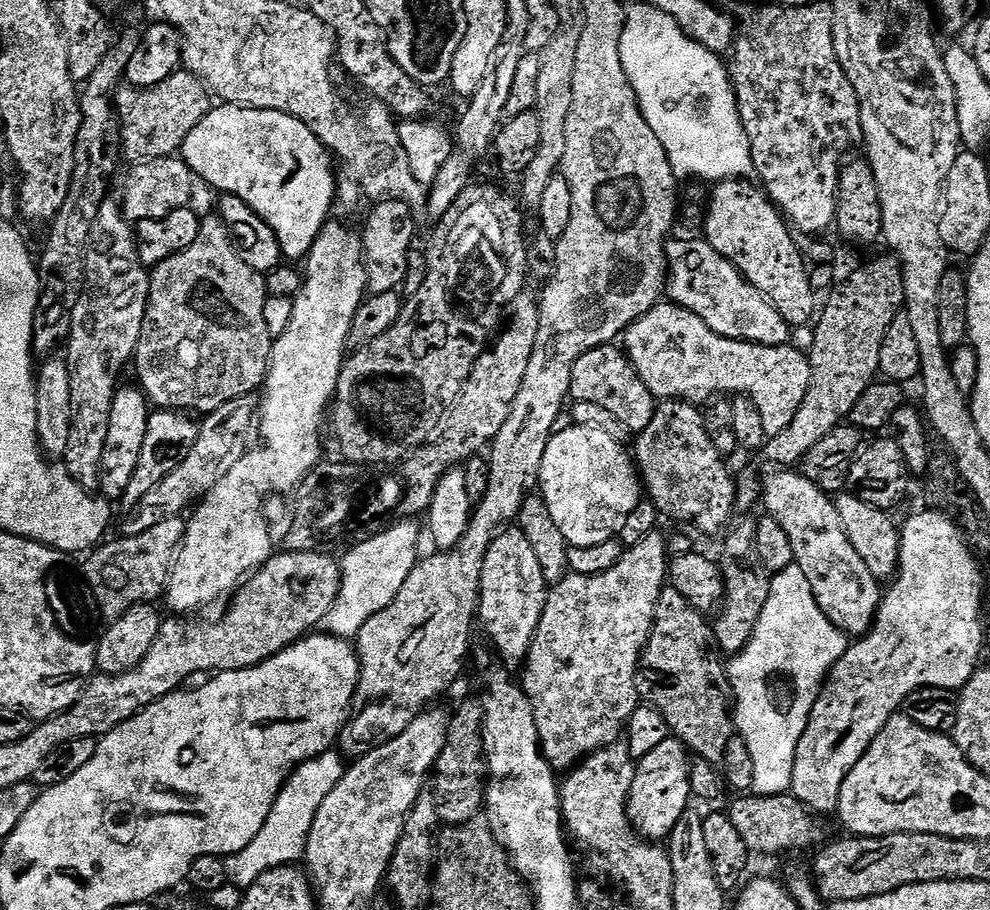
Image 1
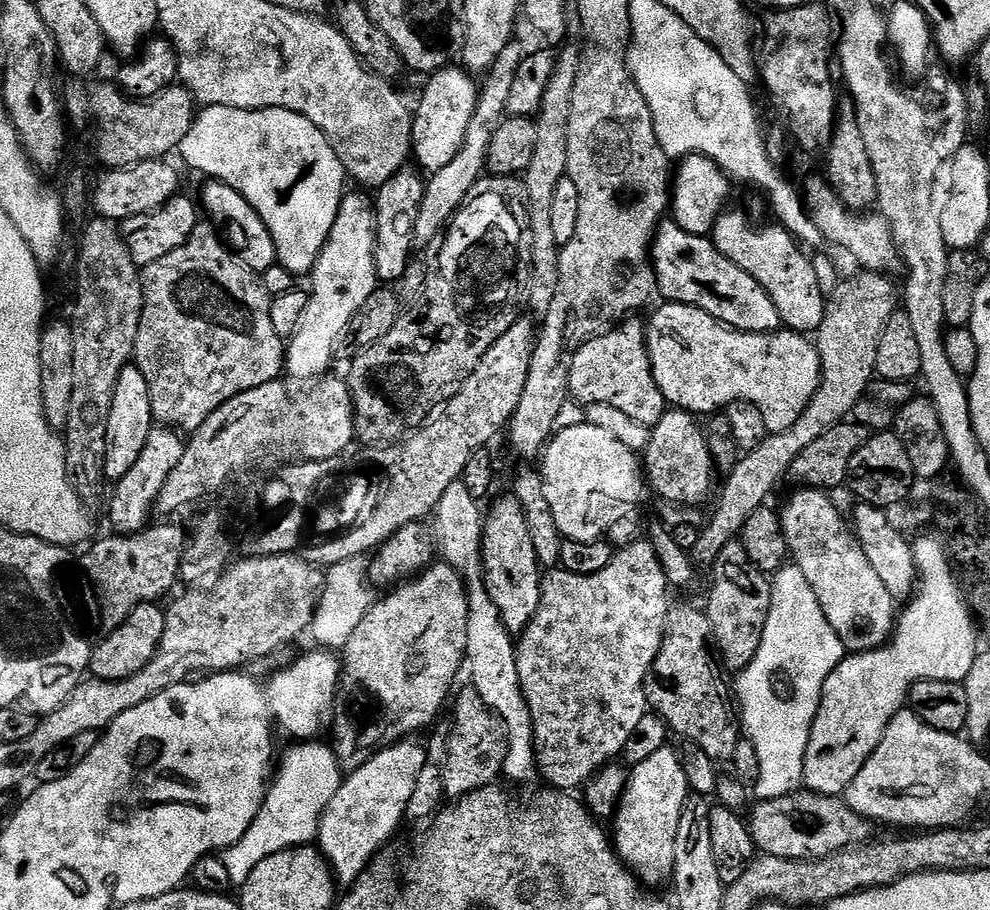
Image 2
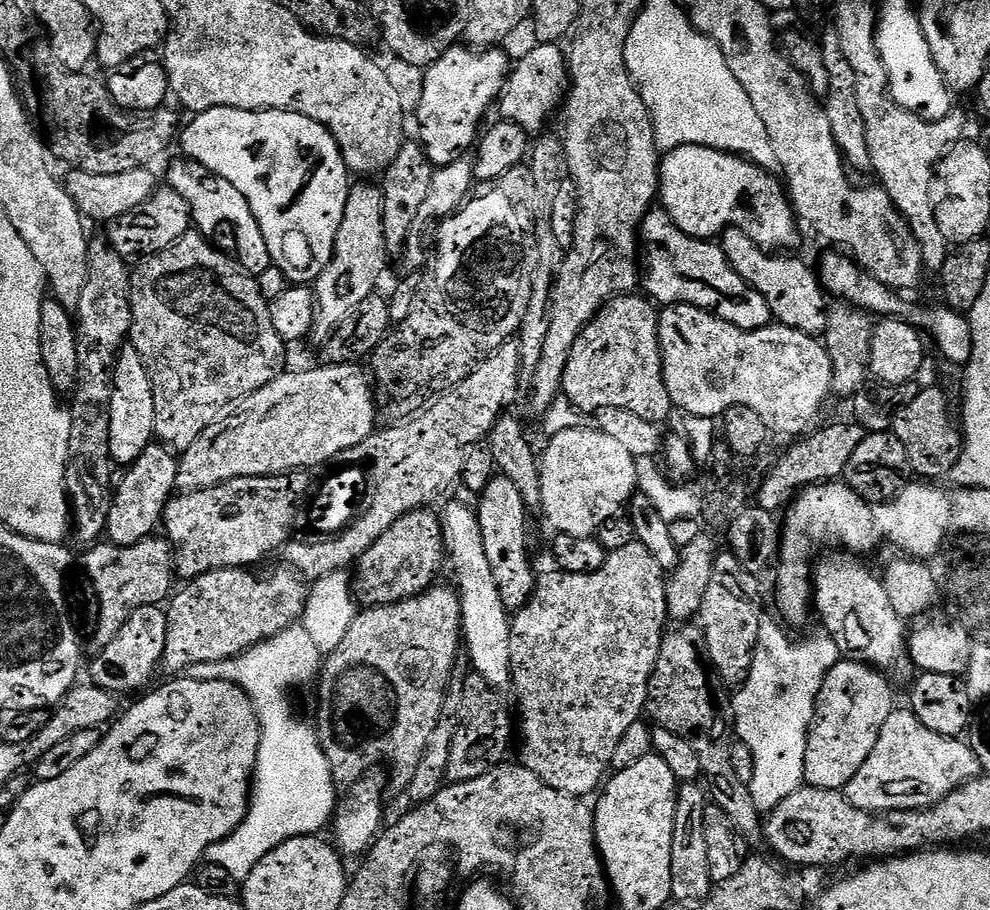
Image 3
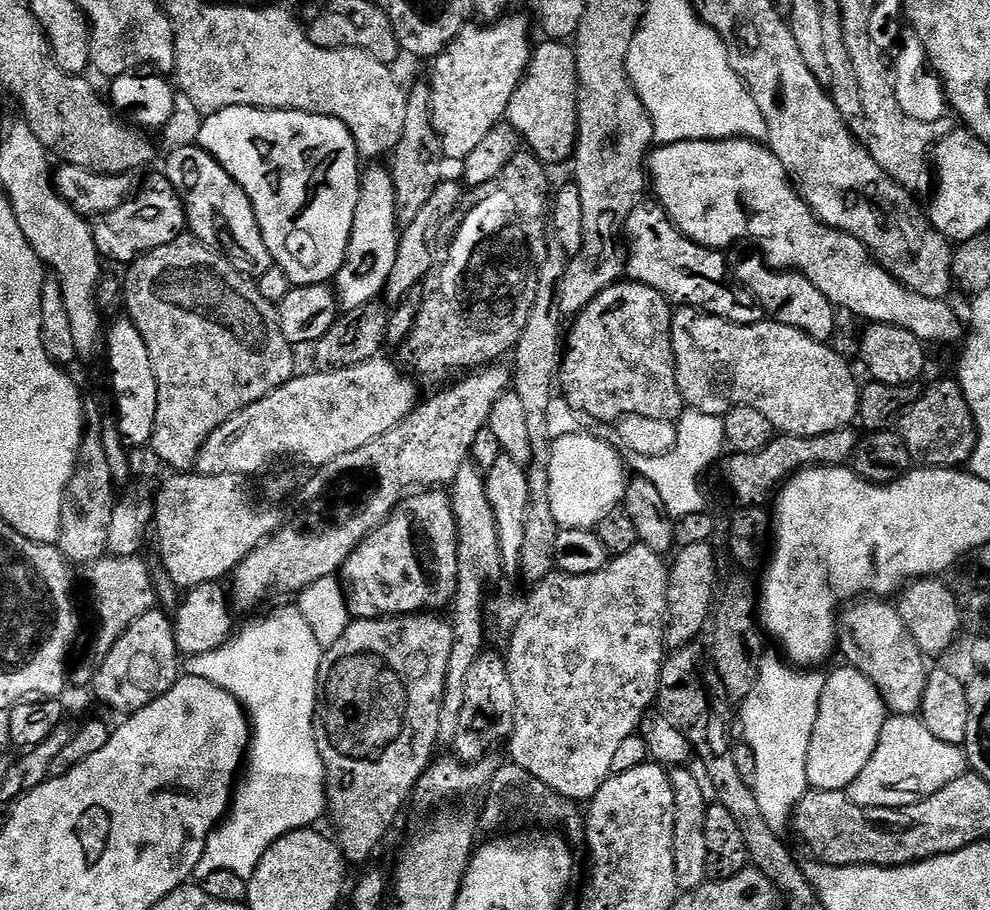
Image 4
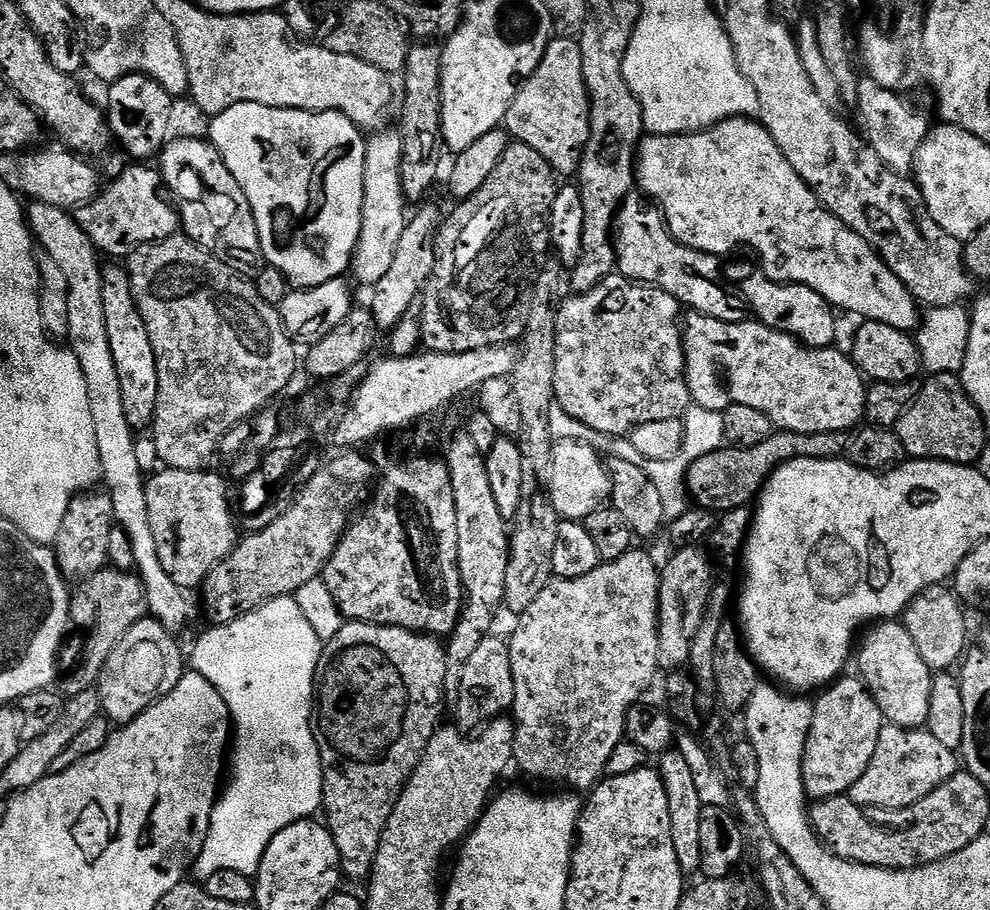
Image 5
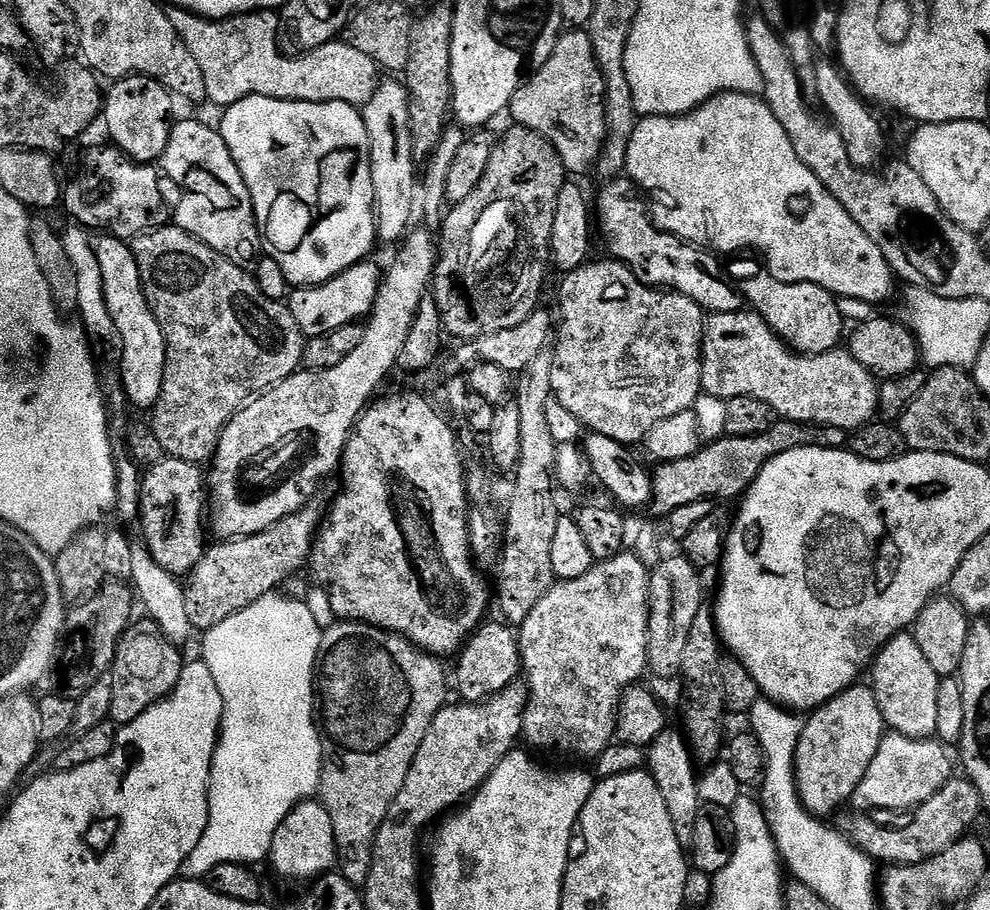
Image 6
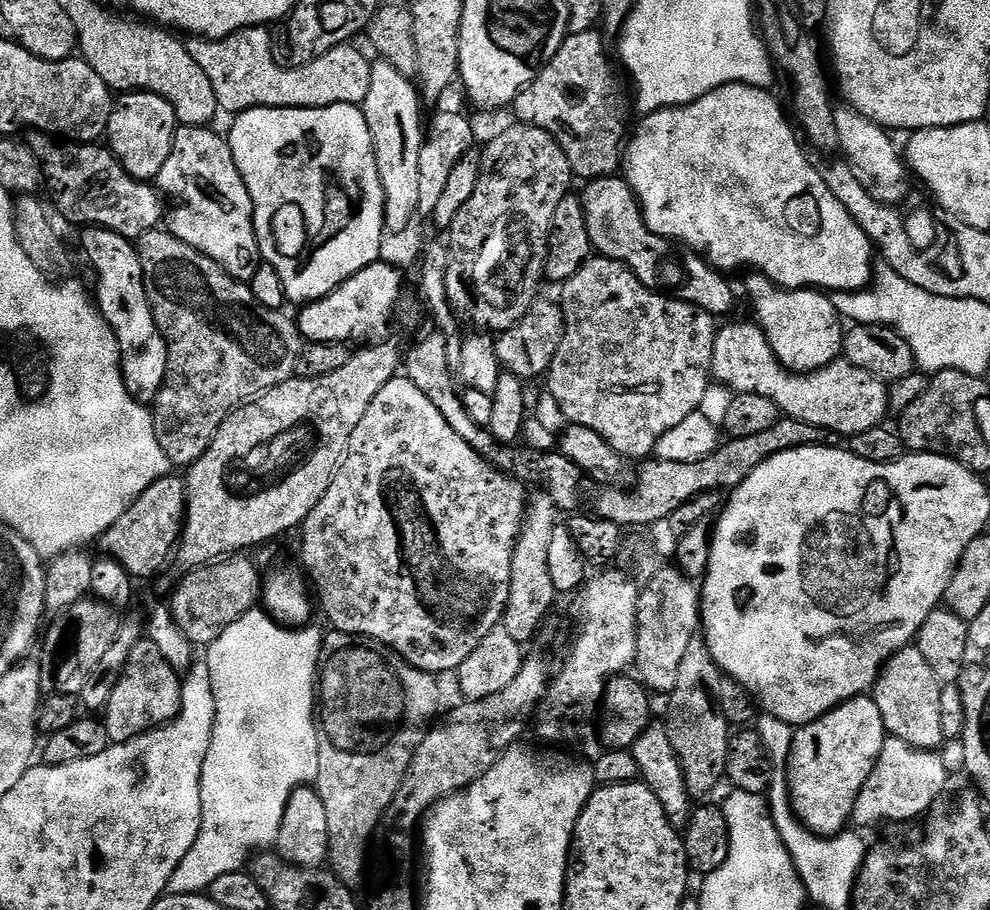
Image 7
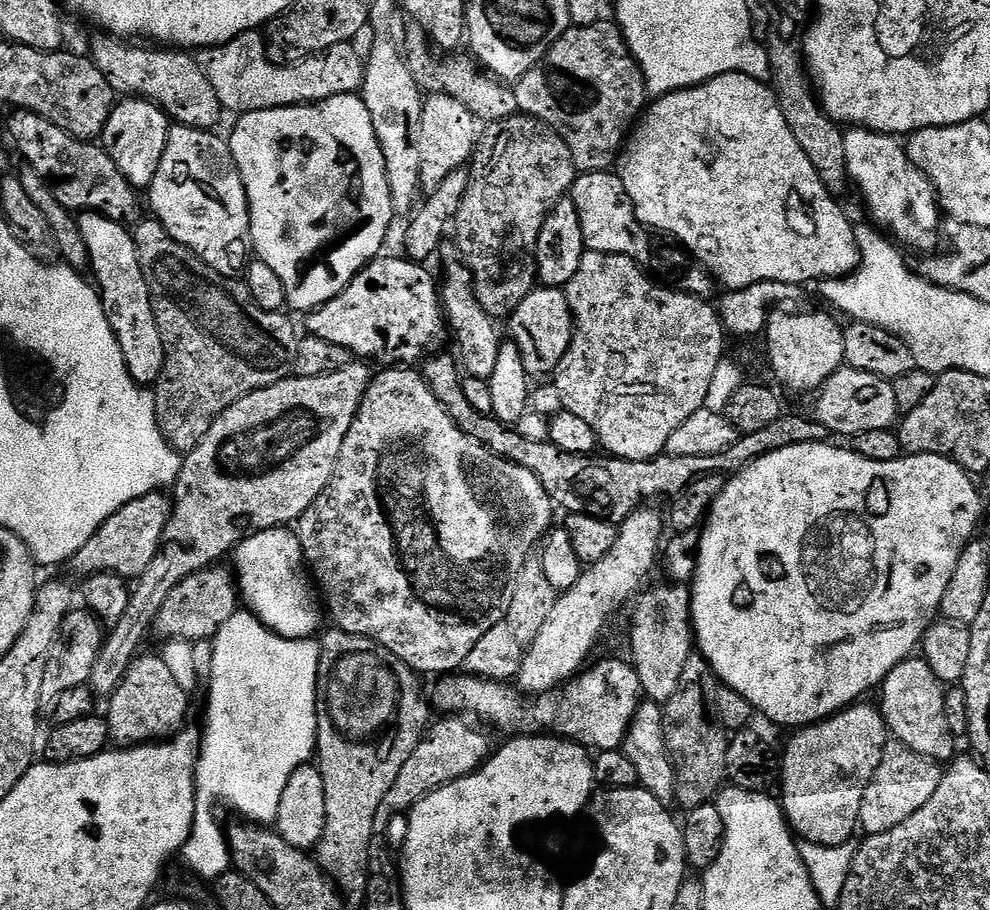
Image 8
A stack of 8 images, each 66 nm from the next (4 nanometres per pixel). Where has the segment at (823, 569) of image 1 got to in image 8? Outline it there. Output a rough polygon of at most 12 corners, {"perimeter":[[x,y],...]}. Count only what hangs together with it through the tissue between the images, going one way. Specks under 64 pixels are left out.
{"perimeter":[[923,658],[884,679],[889,733],[928,760],[957,755],[945,685]]}

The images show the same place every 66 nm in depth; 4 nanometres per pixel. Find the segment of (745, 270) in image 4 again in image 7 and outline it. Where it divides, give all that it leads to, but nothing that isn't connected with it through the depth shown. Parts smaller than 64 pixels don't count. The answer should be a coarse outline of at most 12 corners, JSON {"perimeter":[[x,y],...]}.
{"perimeter":[[752,274],[755,323],[789,372],[841,359],[845,321],[820,290]]}

